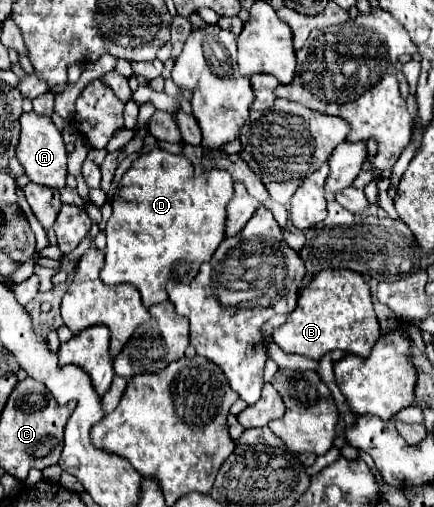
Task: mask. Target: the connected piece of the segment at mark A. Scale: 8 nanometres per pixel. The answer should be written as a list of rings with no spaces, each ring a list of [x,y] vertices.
[[[34,111],[24,113],[20,117],[20,125],[22,125],[22,131],[20,131],[20,143],[16,147],[16,157],[18,157],[20,165],[24,167],[28,179],[32,183],[38,183],[38,185],[44,185],[44,187],[50,187],[56,191],[64,189],[66,175],[68,175],[68,171],[66,171],[66,147],[64,147],[62,135],[56,129],[56,125],[50,121],[50,117],[38,115]]]

